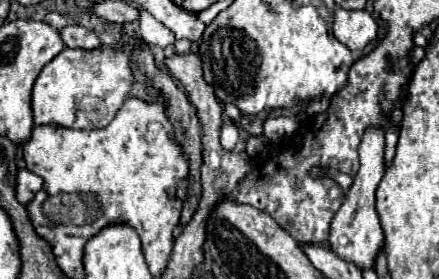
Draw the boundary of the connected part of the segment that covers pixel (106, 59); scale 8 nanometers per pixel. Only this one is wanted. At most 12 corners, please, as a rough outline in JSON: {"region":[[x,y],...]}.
{"region":[[64,48],[34,126],[104,128],[132,88],[126,52]]}

